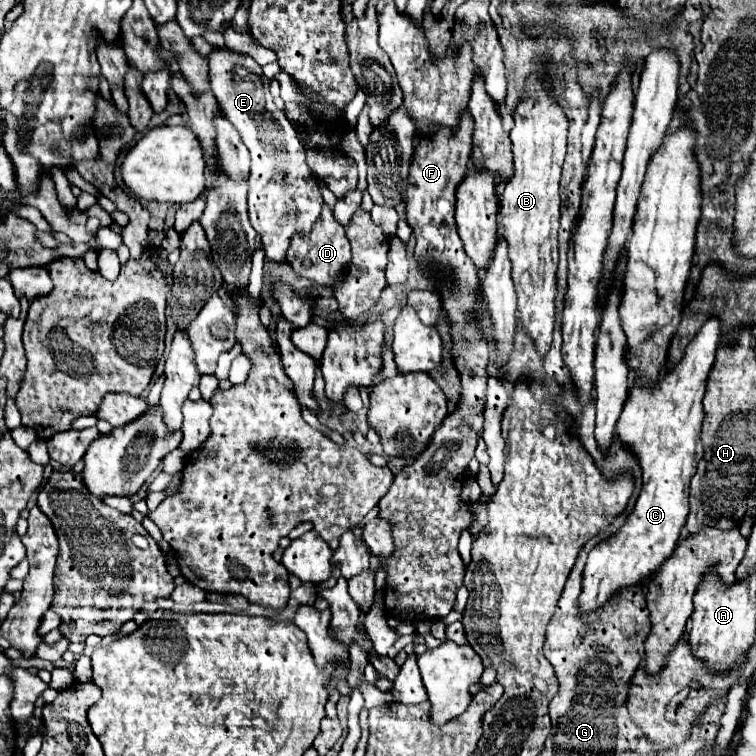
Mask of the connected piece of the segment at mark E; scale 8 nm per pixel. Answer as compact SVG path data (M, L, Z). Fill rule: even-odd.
M214 45L208 61L210 89L218 101L218 107L240 131L252 157L248 191L250 223L262 239L266 257L272 261L284 261L290 239L296 233L308 233L312 223L318 219L322 207L320 189L310 173L310 167L306 165L306 153L296 137L296 131L288 123L284 111L274 105L268 79L262 75L262 67L250 55L230 51L224 45Z

